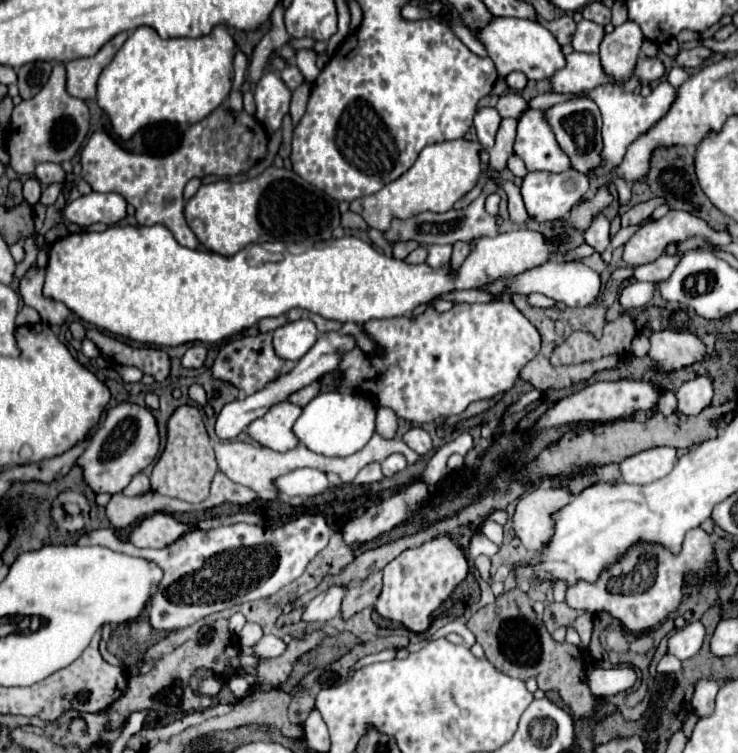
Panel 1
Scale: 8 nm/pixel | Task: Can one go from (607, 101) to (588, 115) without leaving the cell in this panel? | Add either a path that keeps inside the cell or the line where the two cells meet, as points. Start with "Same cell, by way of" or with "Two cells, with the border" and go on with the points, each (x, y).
Two cells, with the border (591, 99), (598, 105), (603, 120), (601, 133), (604, 143), (603, 157), (605, 160), (605, 166), (595, 171), (592, 175)

